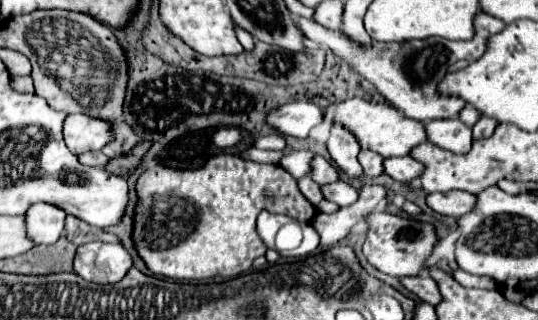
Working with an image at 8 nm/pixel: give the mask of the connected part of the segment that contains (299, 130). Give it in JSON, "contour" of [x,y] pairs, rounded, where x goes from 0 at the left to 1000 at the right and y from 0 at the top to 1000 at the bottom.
{"contour":[[[548,316],[511,334],[496,359],[496,391],[530,428],[571,428],[600,378],[600,341],[571,316]]]}

